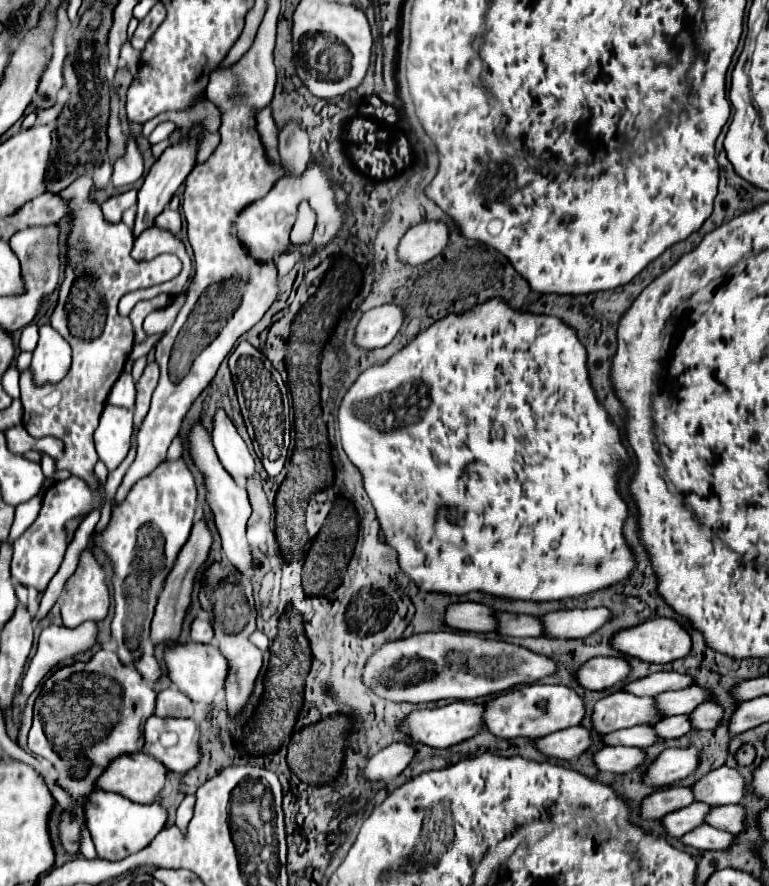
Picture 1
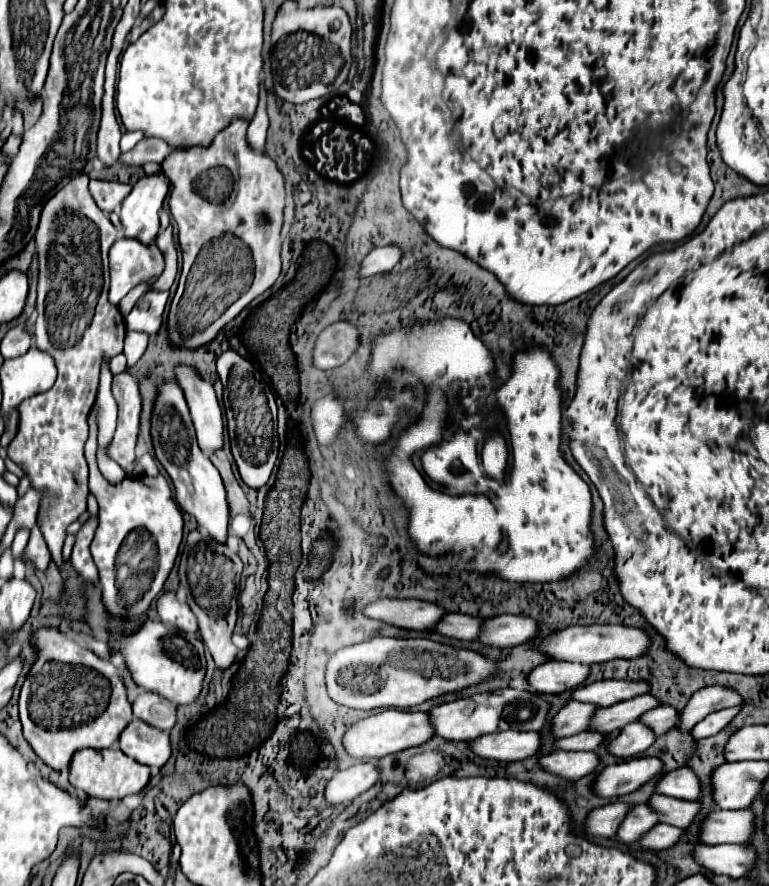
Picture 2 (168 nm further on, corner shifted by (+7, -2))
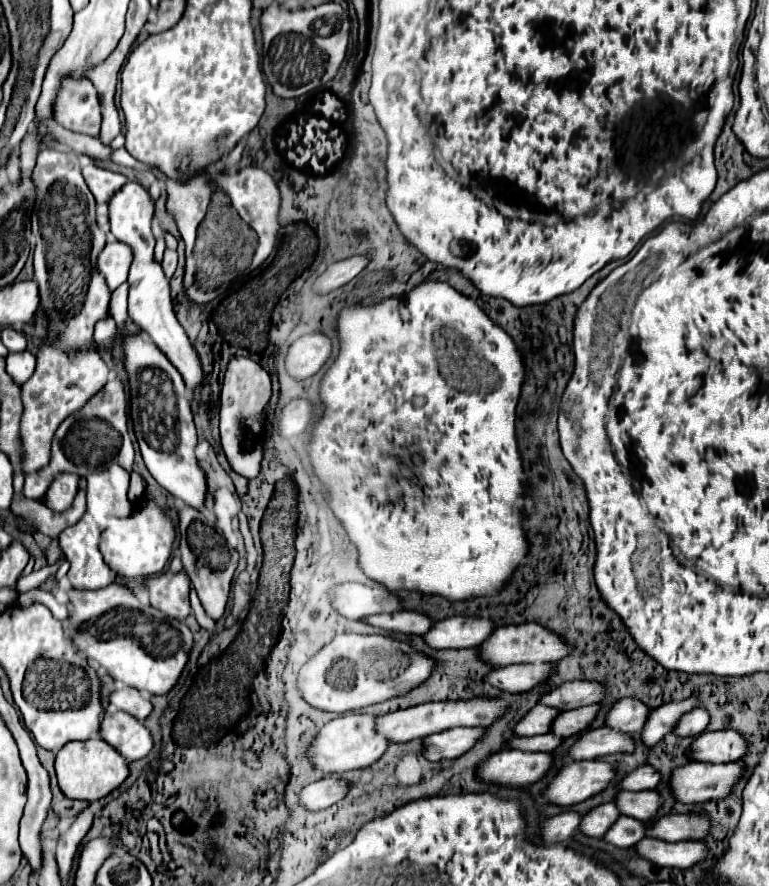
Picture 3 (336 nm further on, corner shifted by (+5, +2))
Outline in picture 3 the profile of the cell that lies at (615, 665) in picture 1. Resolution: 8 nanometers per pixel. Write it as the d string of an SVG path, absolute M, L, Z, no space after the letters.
M511 664L505 668L495 668L491 670L483 680L485 684L509 692L509 694L519 694L531 690L537 682L543 682L553 674L551 664Z

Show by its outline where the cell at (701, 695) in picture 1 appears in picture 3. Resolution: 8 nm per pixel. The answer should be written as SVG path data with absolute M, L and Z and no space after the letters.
M583 706L583 708L575 708L575 710L563 710L555 716L549 732L559 736L559 738L567 738L573 734L579 734L583 730L587 730L587 726L593 722L595 714L597 714L599 706Z

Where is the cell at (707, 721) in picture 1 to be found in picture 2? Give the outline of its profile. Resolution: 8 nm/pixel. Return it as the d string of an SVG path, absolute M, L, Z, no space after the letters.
M659 706L659 710L651 710L651 714L645 714L641 722L651 724L657 734L665 734L677 726L679 712L673 706Z

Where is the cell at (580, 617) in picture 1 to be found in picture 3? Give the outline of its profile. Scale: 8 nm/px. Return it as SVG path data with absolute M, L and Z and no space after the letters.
M445 618L439 620L427 630L421 638L429 648L477 648L489 634L493 632L493 624L485 618Z

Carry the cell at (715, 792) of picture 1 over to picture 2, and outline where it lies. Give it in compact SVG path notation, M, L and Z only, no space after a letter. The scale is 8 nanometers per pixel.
M677 768L677 770L665 774L659 780L655 790L657 790L657 794L673 796L679 800L691 800L691 802L699 802L703 796L701 780L691 768Z

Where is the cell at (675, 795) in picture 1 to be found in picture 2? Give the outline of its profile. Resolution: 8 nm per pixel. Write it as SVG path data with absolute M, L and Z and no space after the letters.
M613 802L603 808L595 808L587 818L587 832L595 836L613 838L617 834L619 824L625 820L633 804L627 802Z

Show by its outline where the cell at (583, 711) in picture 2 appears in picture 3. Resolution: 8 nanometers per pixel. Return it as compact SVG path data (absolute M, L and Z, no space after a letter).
M533 706L513 728L515 736L537 736L537 734L547 734L551 728L553 718L557 716L559 710L553 710L549 706Z

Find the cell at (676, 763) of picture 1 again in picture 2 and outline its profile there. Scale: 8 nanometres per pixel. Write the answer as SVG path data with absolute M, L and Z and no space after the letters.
M655 756L631 758L627 762L607 766L595 780L595 792L601 798L617 798L635 792L663 772L663 760Z

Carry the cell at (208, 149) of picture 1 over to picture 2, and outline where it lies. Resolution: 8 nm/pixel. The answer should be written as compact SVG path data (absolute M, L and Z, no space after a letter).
M143 138L131 152L121 154L119 162L131 164L131 166L143 166L145 162L157 162L161 164L171 152L177 148L161 138Z

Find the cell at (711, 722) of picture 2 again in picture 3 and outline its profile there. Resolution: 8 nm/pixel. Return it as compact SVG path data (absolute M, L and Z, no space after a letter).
M693 708L693 710L689 710L689 712L685 712L679 720L677 720L677 724L675 724L675 728L673 728L673 734L677 734L679 738L695 738L697 734L701 734L701 732L705 732L705 726L709 724L709 714L707 714L707 710L705 708Z

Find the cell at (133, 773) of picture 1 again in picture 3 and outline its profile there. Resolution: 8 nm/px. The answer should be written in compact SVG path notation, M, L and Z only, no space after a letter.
M91 738L81 742L67 742L55 756L55 774L59 788L67 798L95 802L113 792L129 776L129 766L105 740Z

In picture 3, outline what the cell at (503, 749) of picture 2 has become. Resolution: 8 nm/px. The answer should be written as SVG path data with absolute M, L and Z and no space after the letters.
M451 728L423 738L423 756L431 762L459 758L483 736L485 728Z

